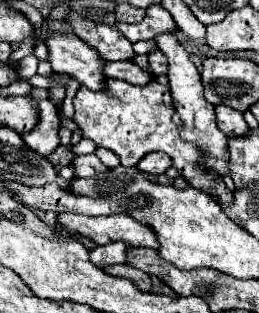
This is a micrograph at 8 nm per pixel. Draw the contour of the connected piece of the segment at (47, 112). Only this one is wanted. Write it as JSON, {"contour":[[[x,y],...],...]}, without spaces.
{"contour":[[[42,99],[40,101],[40,123],[30,133],[22,135],[22,139],[32,151],[50,155],[60,145],[58,129],[60,129],[60,121],[56,115],[56,107],[48,99]]]}

